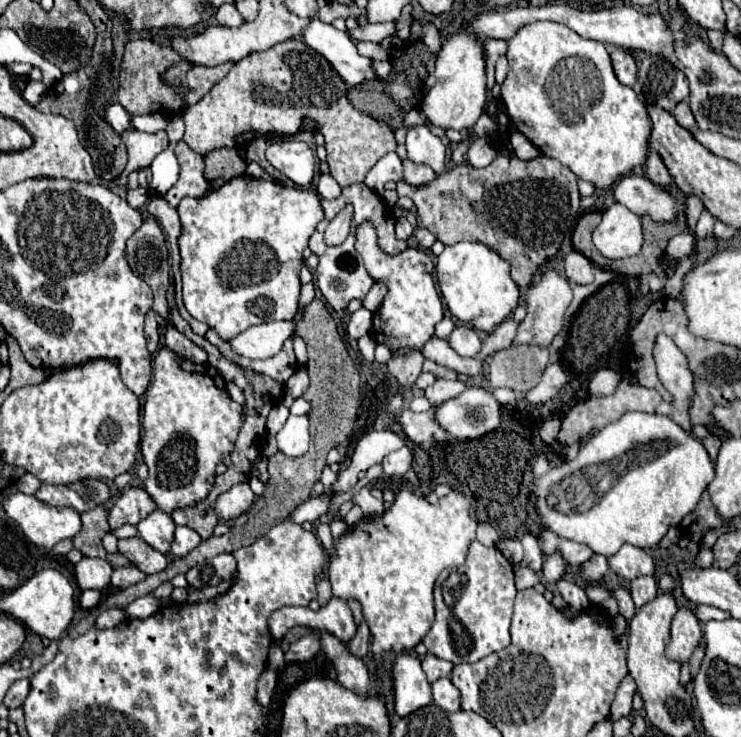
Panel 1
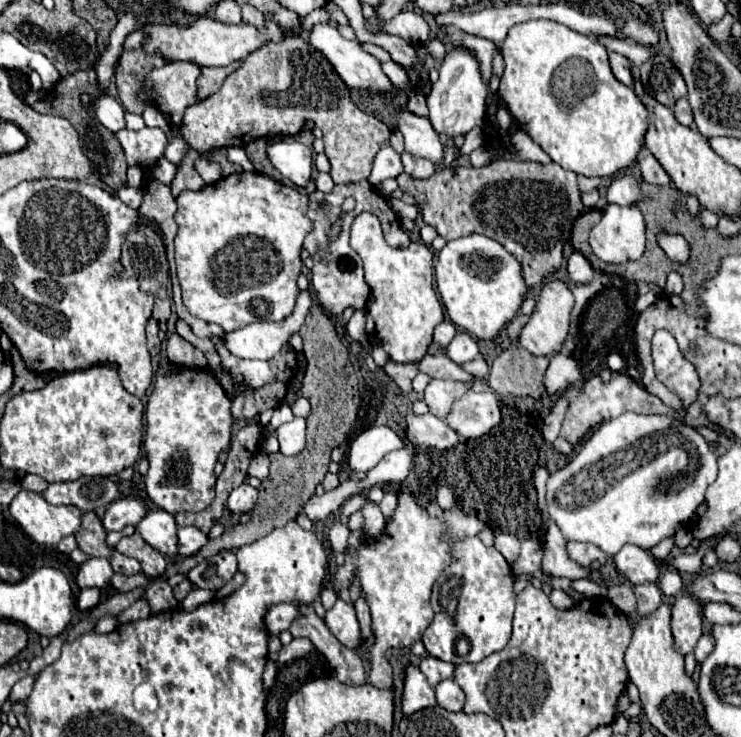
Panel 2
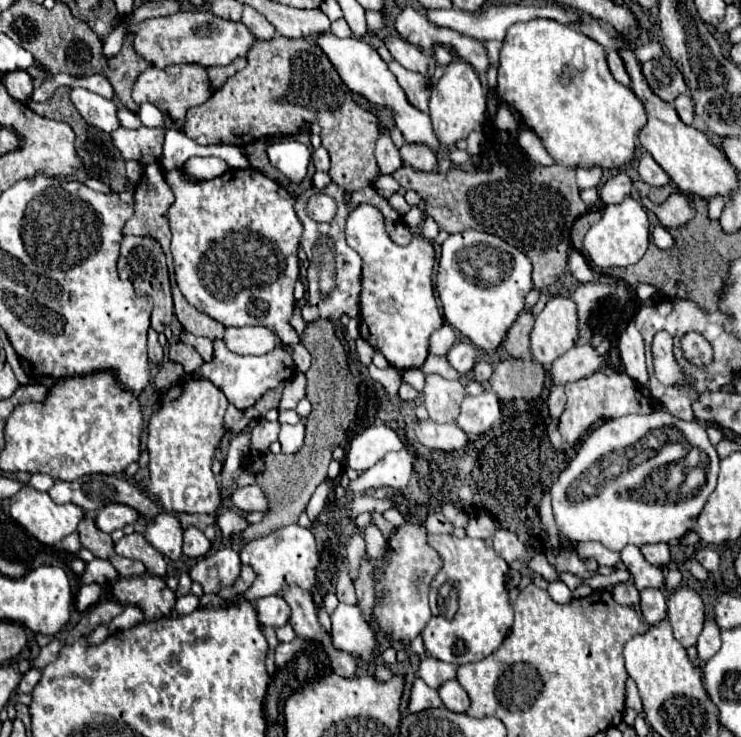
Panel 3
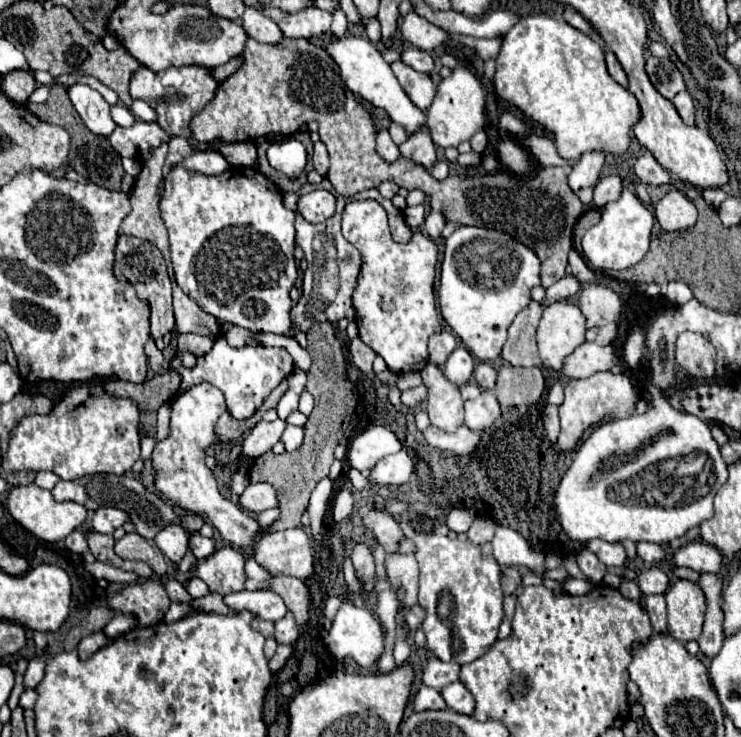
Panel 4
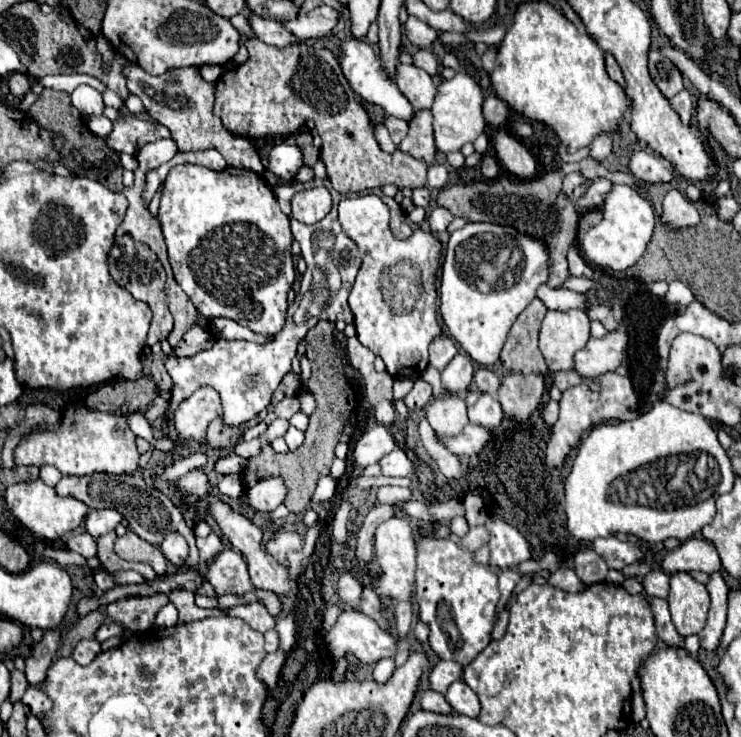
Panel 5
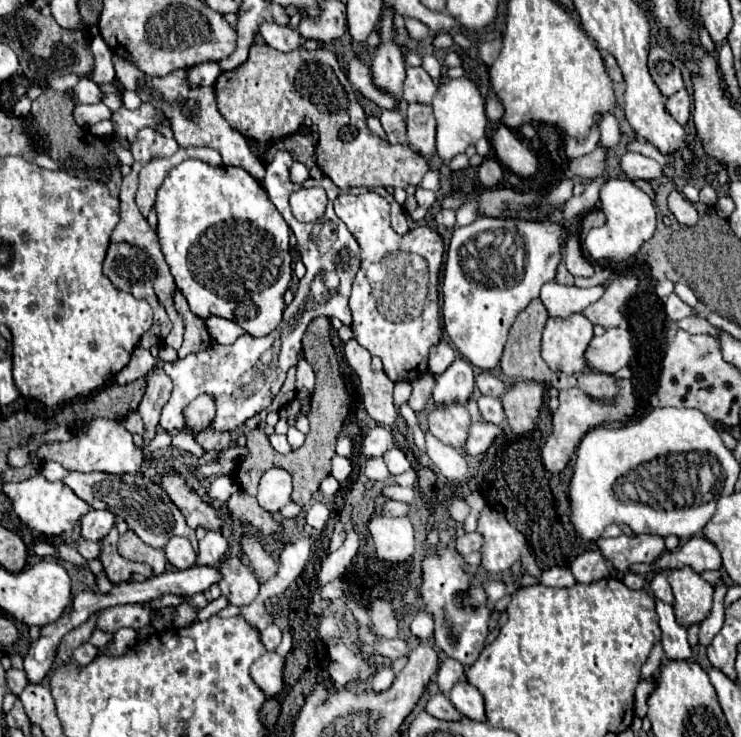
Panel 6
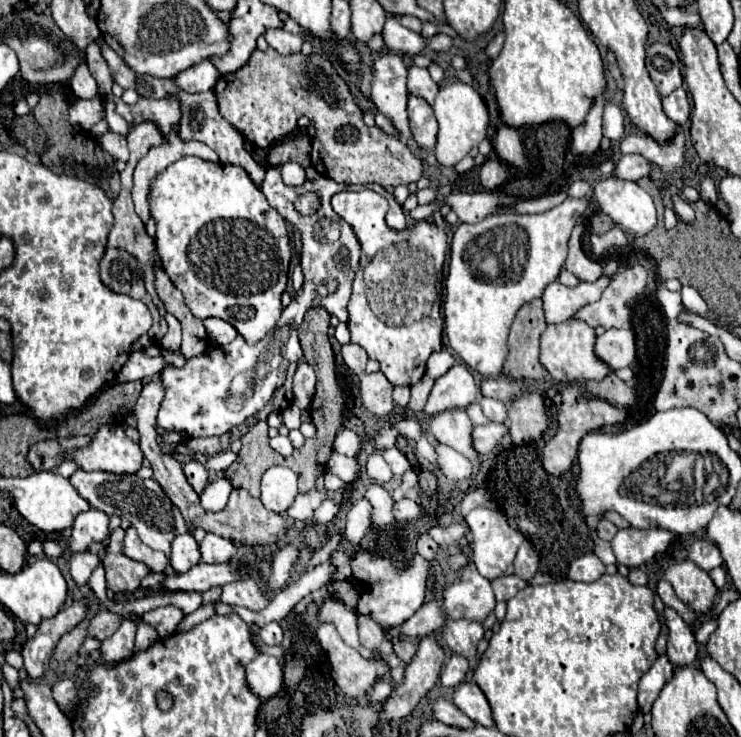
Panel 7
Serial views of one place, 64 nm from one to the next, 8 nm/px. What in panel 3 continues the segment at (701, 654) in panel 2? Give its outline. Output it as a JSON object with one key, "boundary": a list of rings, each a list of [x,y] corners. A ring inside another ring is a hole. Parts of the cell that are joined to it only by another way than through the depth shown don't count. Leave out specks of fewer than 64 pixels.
{"boundary":[[[708,620],[704,624],[704,630],[702,630],[698,644],[696,644],[700,660],[708,660],[718,652],[718,648],[720,648],[720,634],[718,632],[720,632],[720,628],[716,626],[714,620]]]}

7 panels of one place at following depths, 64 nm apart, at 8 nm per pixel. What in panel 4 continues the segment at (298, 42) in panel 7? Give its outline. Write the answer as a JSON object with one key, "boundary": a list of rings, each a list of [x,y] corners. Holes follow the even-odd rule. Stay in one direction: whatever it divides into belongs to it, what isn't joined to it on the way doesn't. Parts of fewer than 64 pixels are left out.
{"boundary":[[[246,8],[240,20],[242,20],[242,26],[246,28],[248,36],[258,40],[258,42],[276,44],[282,40],[280,28],[270,18],[266,18],[262,12],[258,12],[254,8]]]}

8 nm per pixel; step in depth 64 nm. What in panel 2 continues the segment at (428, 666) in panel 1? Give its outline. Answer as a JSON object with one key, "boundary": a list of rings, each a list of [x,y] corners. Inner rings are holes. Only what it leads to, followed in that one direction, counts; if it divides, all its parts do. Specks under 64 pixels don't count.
{"boundary":[[[424,656],[422,662],[420,662],[420,670],[428,678],[430,686],[436,686],[440,680],[454,676],[454,666],[450,662],[436,660],[434,656]]]}

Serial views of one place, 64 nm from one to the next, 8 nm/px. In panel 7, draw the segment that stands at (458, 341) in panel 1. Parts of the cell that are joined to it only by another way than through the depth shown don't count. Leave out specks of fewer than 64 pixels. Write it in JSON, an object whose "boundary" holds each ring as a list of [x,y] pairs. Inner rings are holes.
{"boundary":[[[454,364],[444,376],[436,380],[424,412],[434,416],[452,408],[466,408],[470,402],[474,402],[476,394],[478,386],[470,368],[466,364]]]}

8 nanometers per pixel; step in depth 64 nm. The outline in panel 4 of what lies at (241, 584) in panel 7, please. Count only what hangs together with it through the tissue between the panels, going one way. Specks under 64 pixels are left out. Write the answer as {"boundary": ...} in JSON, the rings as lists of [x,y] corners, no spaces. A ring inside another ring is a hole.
{"boundary":[[[232,546],[218,548],[212,556],[196,564],[194,576],[204,580],[210,592],[222,596],[244,590],[244,556]]]}

